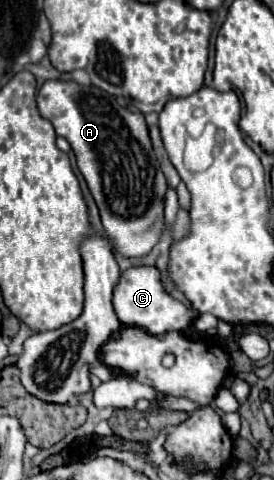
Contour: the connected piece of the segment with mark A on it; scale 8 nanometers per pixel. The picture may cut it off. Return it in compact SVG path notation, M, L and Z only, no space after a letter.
M45 81L37 93L39 113L51 121L57 135L65 137L75 153L77 167L87 181L87 187L97 201L103 229L113 241L115 251L125 257L145 257L157 243L163 233L163 203L167 193L167 181L159 167L159 161L153 157L151 137L147 123L141 113L131 113L121 107L117 99L95 85L79 85L75 81Z

